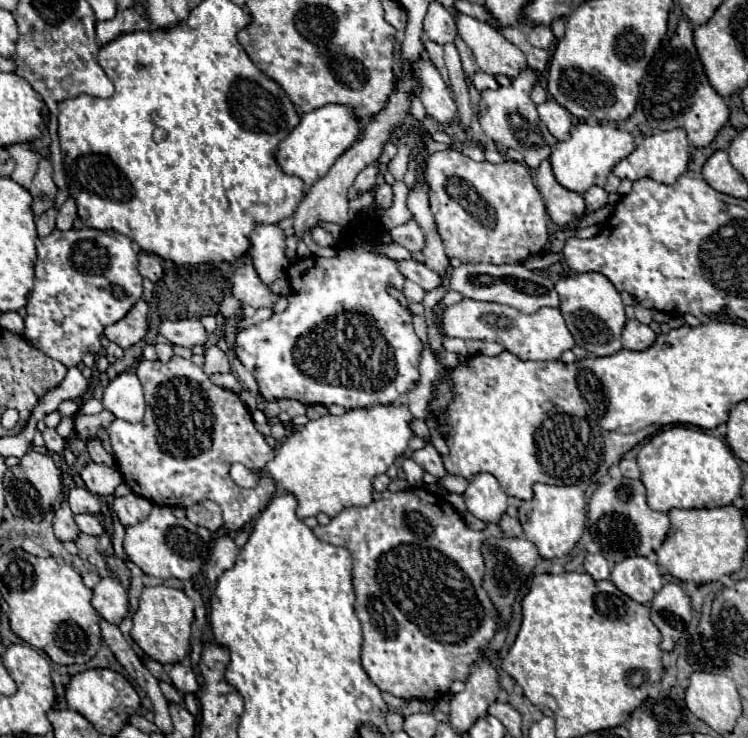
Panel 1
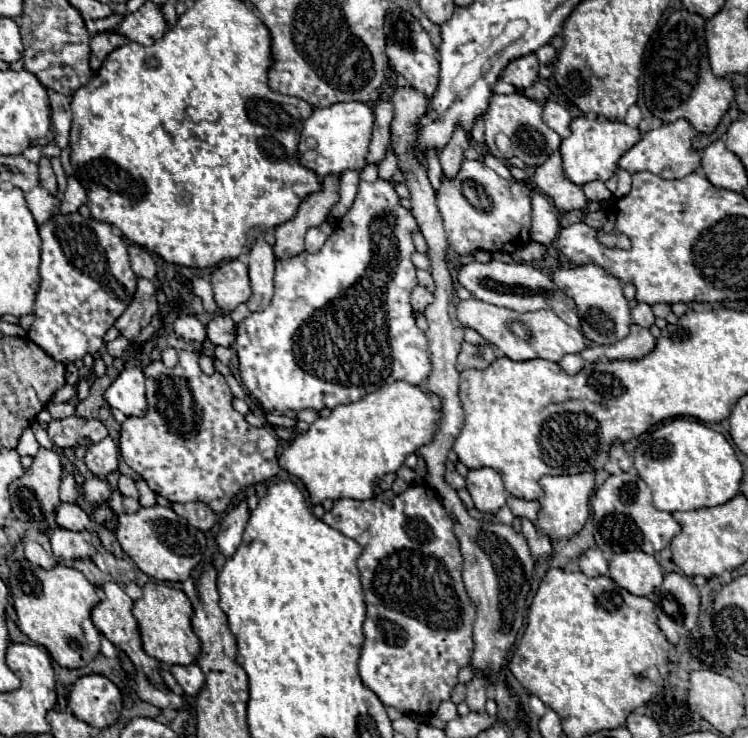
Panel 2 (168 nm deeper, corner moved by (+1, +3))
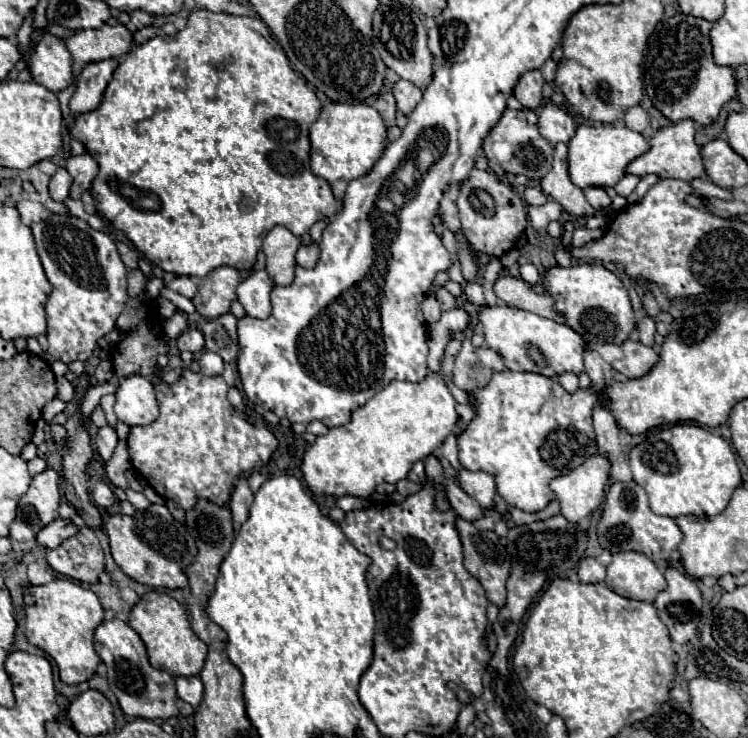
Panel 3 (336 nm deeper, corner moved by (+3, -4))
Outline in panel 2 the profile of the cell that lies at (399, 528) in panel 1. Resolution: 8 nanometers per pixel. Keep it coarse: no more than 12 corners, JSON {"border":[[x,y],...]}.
{"border":[[431,486],[337,500],[363,546],[363,684],[433,716],[475,646]]}

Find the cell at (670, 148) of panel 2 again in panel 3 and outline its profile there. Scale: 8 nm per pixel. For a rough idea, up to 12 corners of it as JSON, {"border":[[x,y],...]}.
{"border":[[695,125],[659,129],[627,173],[693,181],[705,175]]}

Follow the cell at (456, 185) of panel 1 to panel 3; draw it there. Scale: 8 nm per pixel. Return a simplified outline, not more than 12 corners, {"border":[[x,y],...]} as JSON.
{"border":[[495,173],[461,185],[459,233],[503,257],[527,227],[521,197]]}

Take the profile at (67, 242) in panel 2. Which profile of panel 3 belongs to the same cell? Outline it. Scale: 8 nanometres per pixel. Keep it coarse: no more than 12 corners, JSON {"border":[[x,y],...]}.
{"border":[[33,223],[47,353],[87,361],[129,299],[107,233]]}

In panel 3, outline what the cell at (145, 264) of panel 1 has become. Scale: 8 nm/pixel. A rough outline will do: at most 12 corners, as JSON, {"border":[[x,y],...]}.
{"border":[[119,241],[121,261],[127,269],[137,269],[139,253],[131,245]]}

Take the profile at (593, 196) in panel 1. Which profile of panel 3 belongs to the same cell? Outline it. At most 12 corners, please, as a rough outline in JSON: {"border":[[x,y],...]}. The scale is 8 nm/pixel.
{"border":[[587,187],[585,197],[597,211],[607,209],[611,199],[603,187]]}

